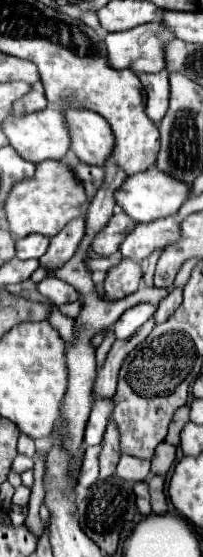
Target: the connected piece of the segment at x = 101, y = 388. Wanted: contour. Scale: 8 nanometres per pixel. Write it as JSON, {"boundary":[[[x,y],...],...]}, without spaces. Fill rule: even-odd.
{"boundary":[[[151,317],[141,329],[137,329],[131,339],[121,340],[121,343],[117,341],[117,344],[112,346],[105,363],[97,369],[97,377],[93,383],[93,397],[95,399],[111,399],[115,395],[119,369],[121,369],[121,363],[125,361],[124,355],[127,355],[131,349],[135,349],[137,343],[141,343],[151,333],[153,327],[155,327],[155,317]]]}

